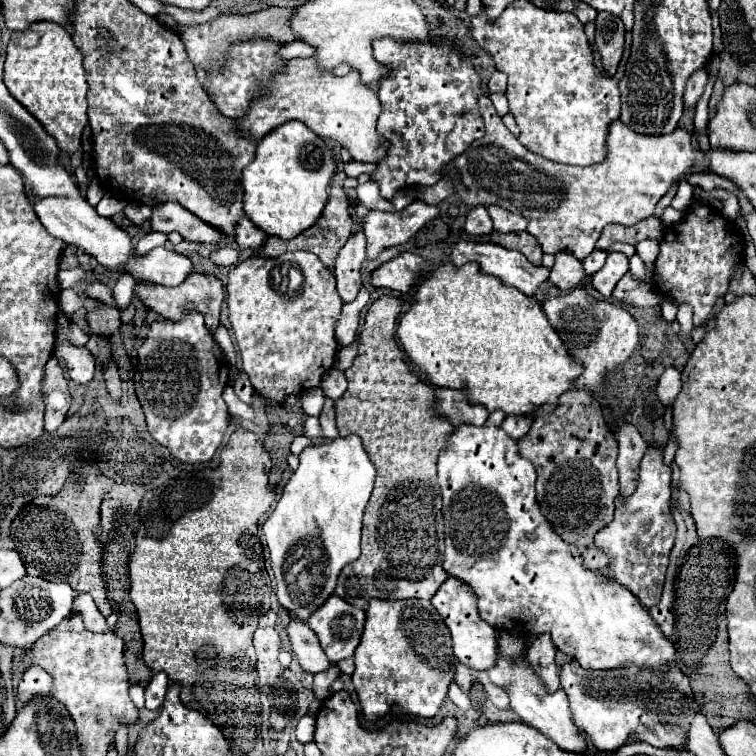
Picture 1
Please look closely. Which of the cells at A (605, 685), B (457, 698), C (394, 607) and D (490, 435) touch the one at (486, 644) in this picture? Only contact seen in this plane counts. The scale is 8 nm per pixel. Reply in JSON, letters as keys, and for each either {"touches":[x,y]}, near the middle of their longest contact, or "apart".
{"A":"apart","B":"apart","C":{"touches":[446,626]},"D":{"touches":[476,602]}}

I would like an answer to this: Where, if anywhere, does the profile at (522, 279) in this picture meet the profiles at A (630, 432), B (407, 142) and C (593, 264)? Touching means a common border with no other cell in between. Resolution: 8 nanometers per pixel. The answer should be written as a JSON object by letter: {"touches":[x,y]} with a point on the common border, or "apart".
{"A":"apart","B":"apart","C":"apart"}

